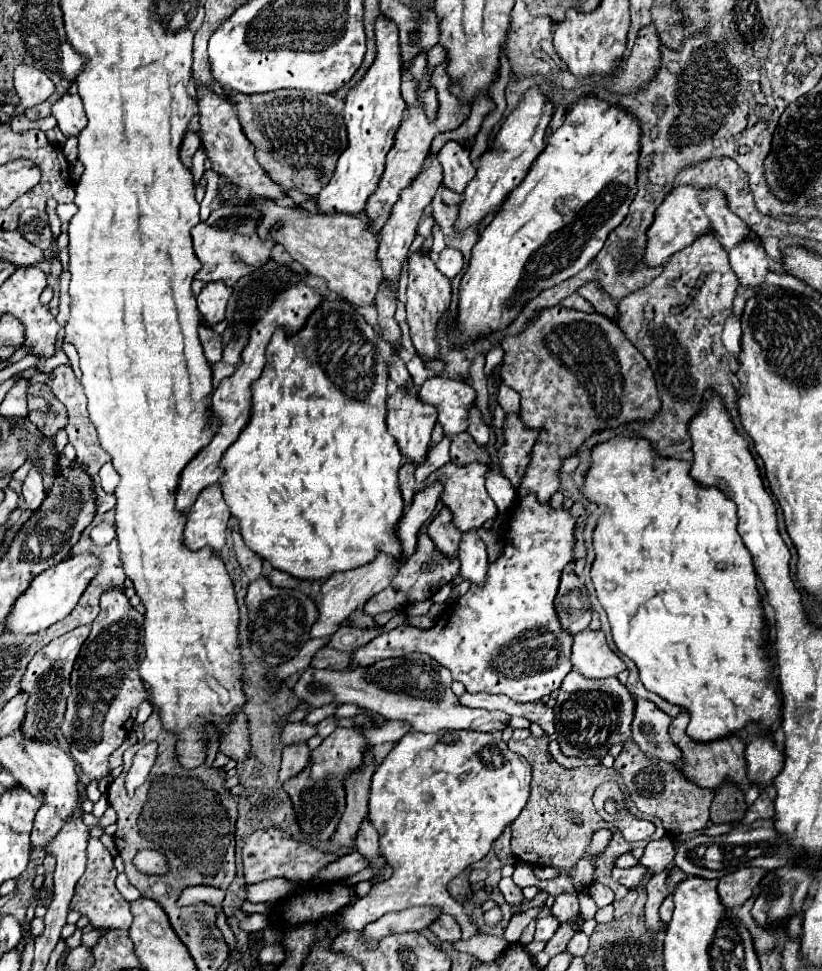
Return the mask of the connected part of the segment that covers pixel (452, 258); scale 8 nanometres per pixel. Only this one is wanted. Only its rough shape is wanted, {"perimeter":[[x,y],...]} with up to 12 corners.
{"perimeter":[[444,249],[436,267],[454,279],[462,269],[462,253]]}

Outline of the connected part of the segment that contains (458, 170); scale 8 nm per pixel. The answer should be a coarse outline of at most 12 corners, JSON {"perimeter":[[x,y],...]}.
{"perimeter":[[448,141],[438,153],[444,185],[464,193],[476,175],[470,149]]}

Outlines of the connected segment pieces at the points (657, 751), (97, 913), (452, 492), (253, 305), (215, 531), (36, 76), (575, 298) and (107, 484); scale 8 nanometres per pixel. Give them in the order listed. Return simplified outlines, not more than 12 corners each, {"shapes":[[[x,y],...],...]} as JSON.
{"shapes":[[[636,699],[632,739],[644,755],[684,769],[670,739],[672,717]],[[88,839],[88,867],[70,907],[92,927],[128,929],[130,903],[100,839]],[[446,463],[432,473],[460,531],[498,515],[484,485],[490,467]],[[268,259],[234,287],[214,387],[230,377],[250,329],[300,275]],[[220,485],[206,487],[186,513],[192,551],[226,543],[230,509]],[[18,65],[14,87],[20,95],[16,112],[46,101],[52,79],[32,67]],[[570,295],[560,301],[562,307],[568,309],[584,309],[592,313],[592,305],[580,297]],[[112,465],[100,469],[100,485],[104,491],[114,493],[118,473]]]}

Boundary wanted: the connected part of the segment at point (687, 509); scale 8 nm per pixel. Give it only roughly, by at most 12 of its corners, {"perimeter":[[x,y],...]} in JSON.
{"perimeter":[[644,437],[590,449],[618,651],[692,739],[782,705],[736,505]]}

